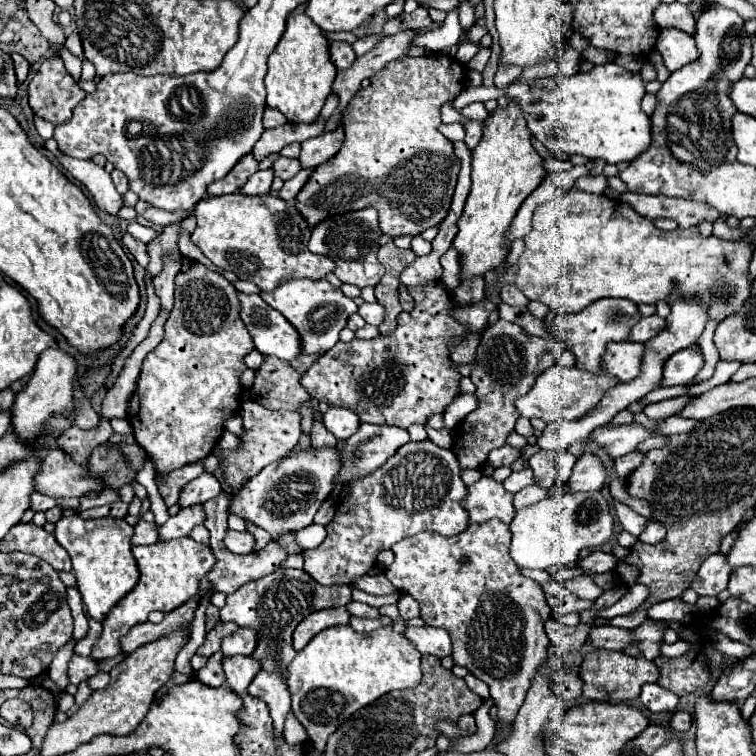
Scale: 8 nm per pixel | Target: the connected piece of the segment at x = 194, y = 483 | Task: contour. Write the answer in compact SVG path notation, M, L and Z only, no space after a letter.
M202 473L196 479L192 479L188 485L184 485L178 503L180 503L180 507L188 507L188 505L204 503L220 493L222 493L220 481L212 473Z

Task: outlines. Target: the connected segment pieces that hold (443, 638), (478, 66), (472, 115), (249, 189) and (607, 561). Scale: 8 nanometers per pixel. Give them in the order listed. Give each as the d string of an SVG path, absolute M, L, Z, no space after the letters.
M406 627L404 629L406 639L422 653L422 655L434 655L438 659L452 653L452 641L450 635L444 629L436 627Z
M480 45L480 51L476 54L474 59L470 61L467 65L471 70L482 72L488 62L491 51L490 48L483 47Z
M470 103L468 107L462 109L462 115L468 117L468 119L480 119L480 121L484 121L488 117L488 113L484 109L484 103Z
M264 169L264 171L258 171L254 173L248 183L242 187L242 193L246 195L262 195L262 193L270 193L270 185L272 185L272 179L274 179L274 169Z
M592 551L588 557L580 559L578 567L584 571L596 571L596 573L612 571L616 567L616 557L604 553L604 551Z

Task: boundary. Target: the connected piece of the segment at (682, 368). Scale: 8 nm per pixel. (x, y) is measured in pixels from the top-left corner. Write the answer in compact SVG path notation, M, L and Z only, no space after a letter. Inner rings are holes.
M696 347L682 349L664 363L664 379L662 385L686 385L690 383L698 371L704 367L704 355Z

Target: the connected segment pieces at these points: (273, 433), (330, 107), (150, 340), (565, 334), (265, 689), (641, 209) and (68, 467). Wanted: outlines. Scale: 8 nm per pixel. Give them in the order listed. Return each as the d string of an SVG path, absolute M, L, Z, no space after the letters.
M244 401L240 409L240 417L246 429L246 433L240 435L242 447L238 451L224 451L220 447L214 449L216 455L222 455L220 461L224 463L226 483L230 485L230 489L240 487L242 481L254 477L262 467L284 459L300 439L300 415L296 413L272 413L270 409L258 405L256 401Z
M330 93L330 97L328 97L328 101L326 101L326 105L324 105L316 123L310 123L310 125L290 125L290 123L286 123L286 125L274 127L274 129L266 129L262 133L262 137L256 141L252 153L262 161L270 153L282 151L284 145L290 145L294 141L302 143L306 139L318 137L320 133L324 133L324 125L332 117L336 107L338 107L338 97L334 93Z
M160 311L158 319L150 327L148 337L126 359L122 375L118 377L112 391L108 391L104 401L102 401L102 415L106 419L116 419L116 417L124 419L126 417L130 393L134 393L134 385L136 385L136 379L138 379L138 373L140 373L140 365L142 365L144 357L162 341L162 337L164 337L164 321L166 319L168 319L168 311Z
M598 299L590 303L586 309L578 313L566 313L566 315L550 315L544 319L550 335L558 339L568 351L576 357L576 367L582 371L590 371L594 375L606 375L606 369L602 365L602 355L606 351L606 345L610 341L628 341L632 327L640 321L640 313L636 303L626 299Z
M260 671L258 677L254 677L254 681L250 683L248 693L266 701L266 705L270 707L270 715L274 719L274 737L276 737L276 741L282 741L284 721L292 709L290 709L288 687L280 679L280 675Z
M624 193L620 197L624 203L634 205L634 209L648 219L668 217L678 223L678 227L690 227L698 225L700 219L718 219L718 211L706 203L700 201L682 201L678 197L666 197L666 195L642 195L642 193Z
M48 449L48 455L40 461L40 471L34 477L38 493L48 497L80 497L88 491L100 491L98 479L88 477L86 469L70 463L70 459L58 449Z

